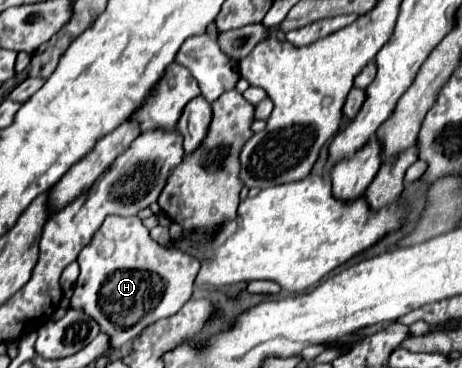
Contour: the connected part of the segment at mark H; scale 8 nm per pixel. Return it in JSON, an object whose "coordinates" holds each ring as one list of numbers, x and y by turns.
{"coordinates":[[110,215,94,233,90,245,78,255,80,277,70,299,72,309,84,309,100,329,110,335,112,347,138,337,138,333,158,319,172,317,192,297,200,261,180,247,162,246,152,241,138,217]]}

